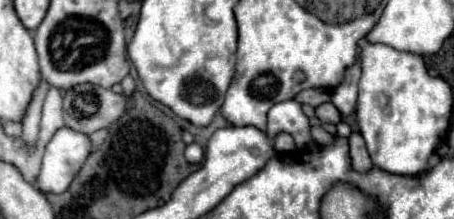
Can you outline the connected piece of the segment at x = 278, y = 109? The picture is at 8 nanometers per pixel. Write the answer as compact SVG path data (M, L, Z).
M286 100L274 104L268 112L268 128L266 134L274 138L280 132L288 132L294 136L294 142L300 150L314 150L318 148L310 136L310 122L302 112L302 106L294 100Z

